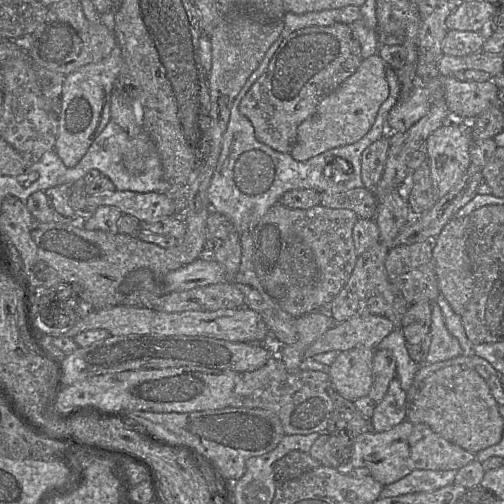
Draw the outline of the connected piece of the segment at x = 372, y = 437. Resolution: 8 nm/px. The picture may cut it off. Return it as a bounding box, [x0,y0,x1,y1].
[337,419,414,486]

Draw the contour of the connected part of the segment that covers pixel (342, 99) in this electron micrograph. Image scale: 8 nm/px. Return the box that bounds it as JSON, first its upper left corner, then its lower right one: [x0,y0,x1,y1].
[291,54,389,161]

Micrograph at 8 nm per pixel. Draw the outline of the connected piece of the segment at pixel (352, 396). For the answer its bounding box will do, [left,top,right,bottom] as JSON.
[328,347,375,402]

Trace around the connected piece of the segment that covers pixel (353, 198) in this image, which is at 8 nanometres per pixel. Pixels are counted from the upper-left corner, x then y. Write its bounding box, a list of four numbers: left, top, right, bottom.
[320,186,378,219]

